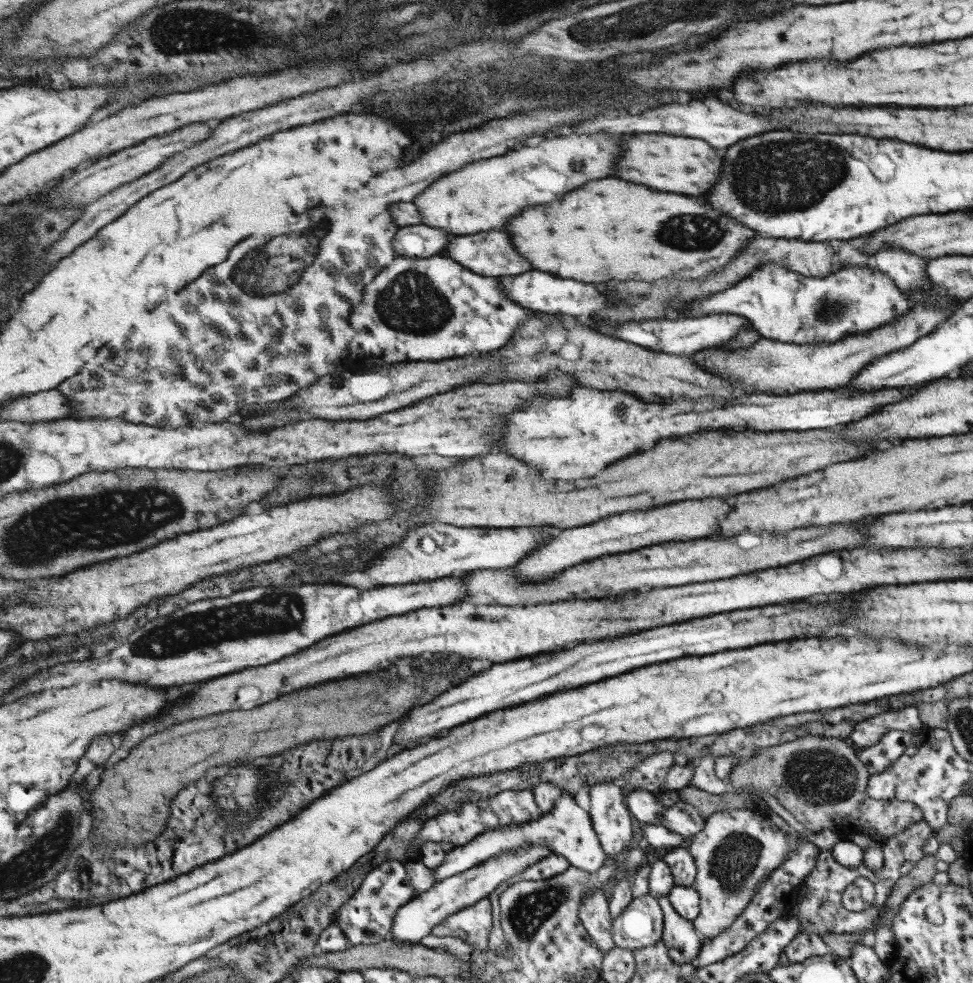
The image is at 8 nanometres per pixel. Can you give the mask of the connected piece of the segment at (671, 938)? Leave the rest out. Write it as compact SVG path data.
M667 896L657 898L662 910L662 935L660 940L667 948L667 954L673 963L679 965L695 961L700 949L701 939L694 930L691 921L681 918L669 904Z

